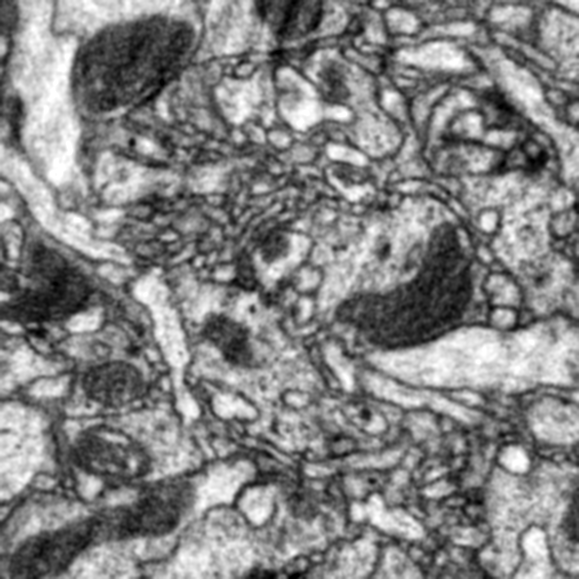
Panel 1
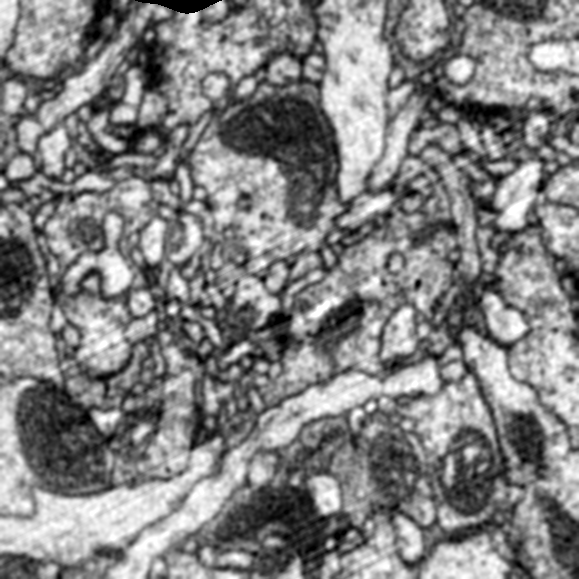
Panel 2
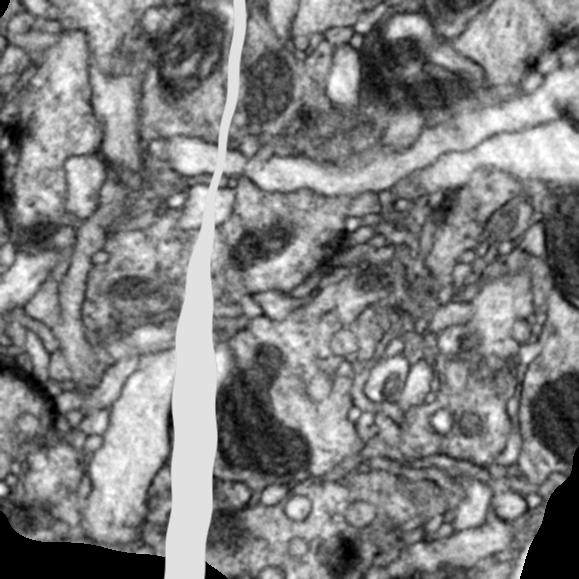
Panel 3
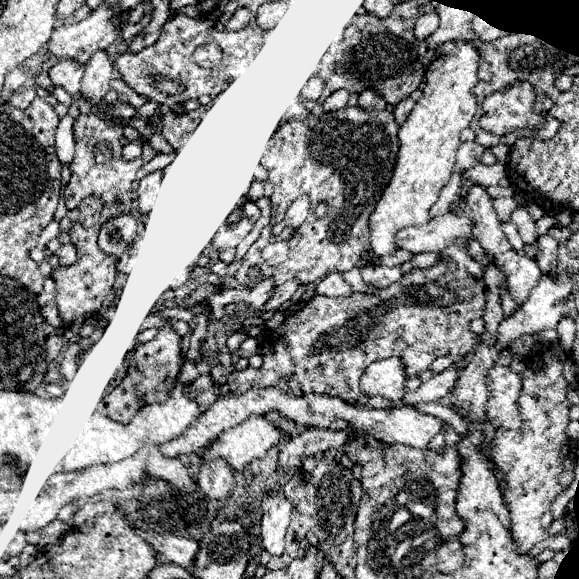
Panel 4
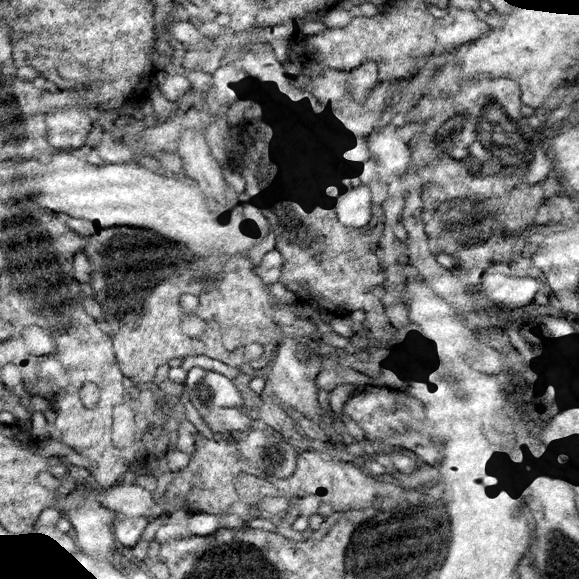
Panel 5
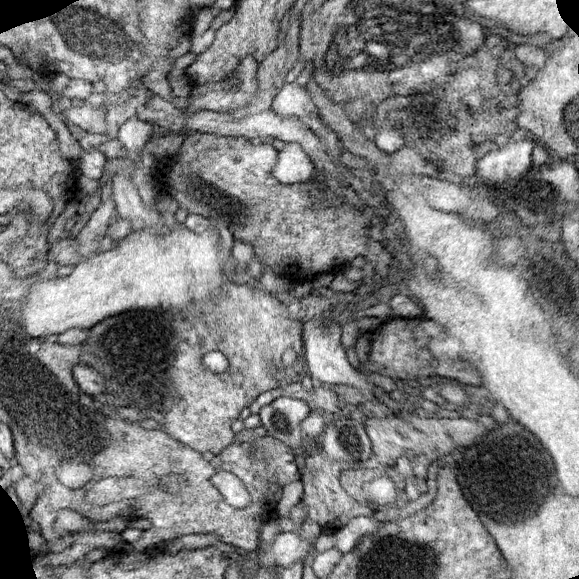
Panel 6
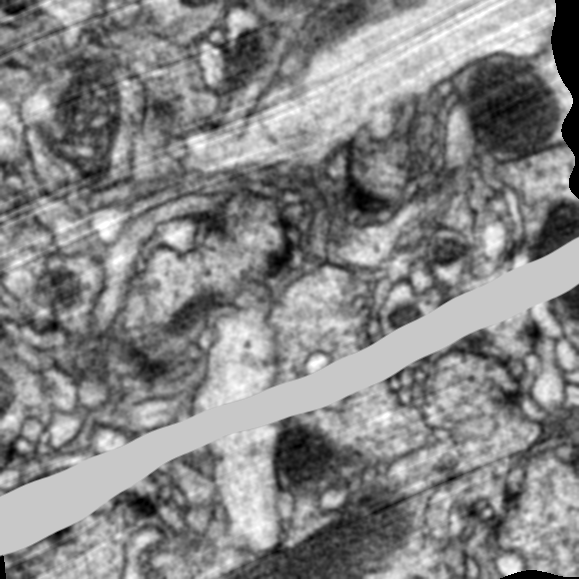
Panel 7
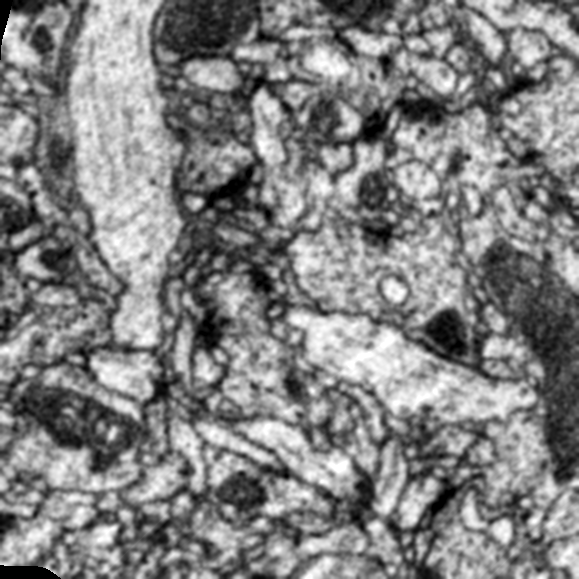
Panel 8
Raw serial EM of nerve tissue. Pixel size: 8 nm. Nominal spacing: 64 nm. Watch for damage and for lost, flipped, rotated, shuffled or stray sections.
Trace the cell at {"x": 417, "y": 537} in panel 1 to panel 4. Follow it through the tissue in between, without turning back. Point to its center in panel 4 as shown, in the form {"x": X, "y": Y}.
{"x": 544, "y": 308}

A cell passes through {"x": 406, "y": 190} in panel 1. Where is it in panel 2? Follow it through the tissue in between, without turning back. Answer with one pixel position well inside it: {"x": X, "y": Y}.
{"x": 183, "y": 174}

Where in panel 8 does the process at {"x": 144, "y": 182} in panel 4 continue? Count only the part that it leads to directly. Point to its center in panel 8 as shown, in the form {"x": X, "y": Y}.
{"x": 333, "y": 159}

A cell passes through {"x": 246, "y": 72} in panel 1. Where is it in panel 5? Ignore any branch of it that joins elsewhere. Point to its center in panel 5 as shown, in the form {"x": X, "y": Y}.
{"x": 307, "y": 506}

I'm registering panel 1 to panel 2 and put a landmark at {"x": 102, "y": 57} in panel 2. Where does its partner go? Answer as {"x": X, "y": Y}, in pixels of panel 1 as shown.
{"x": 544, "y": 104}

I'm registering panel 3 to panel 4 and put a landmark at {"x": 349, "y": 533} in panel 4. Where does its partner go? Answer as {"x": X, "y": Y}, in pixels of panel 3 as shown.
{"x": 254, "y": 52}

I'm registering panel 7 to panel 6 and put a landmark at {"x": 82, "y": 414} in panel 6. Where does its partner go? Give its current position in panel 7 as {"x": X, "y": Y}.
{"x": 362, "y": 515}

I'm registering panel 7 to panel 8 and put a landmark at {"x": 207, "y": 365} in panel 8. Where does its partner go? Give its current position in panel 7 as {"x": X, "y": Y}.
{"x": 183, "y": 233}

